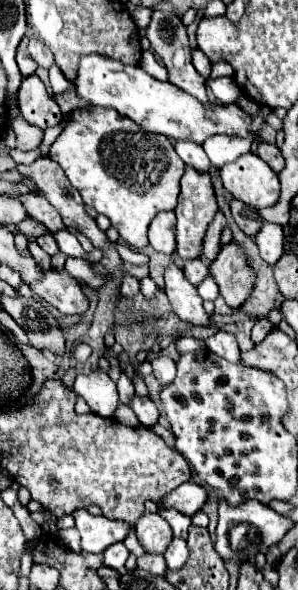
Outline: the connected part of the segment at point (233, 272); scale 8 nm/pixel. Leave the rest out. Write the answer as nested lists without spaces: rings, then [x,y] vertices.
[[[236,242],[222,246],[216,260],[210,264],[210,276],[220,286],[220,294],[224,296],[226,304],[234,310],[250,298],[256,280],[244,250]]]

